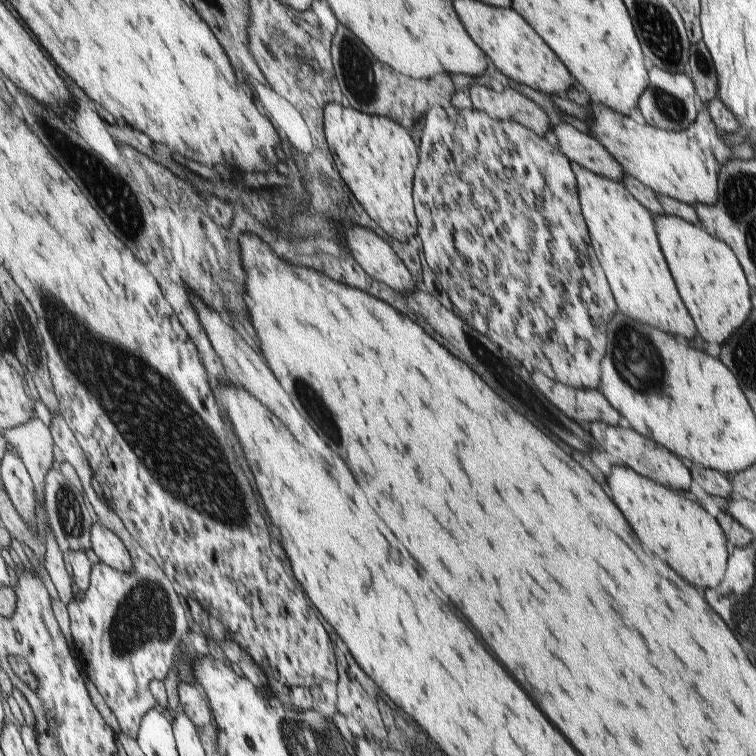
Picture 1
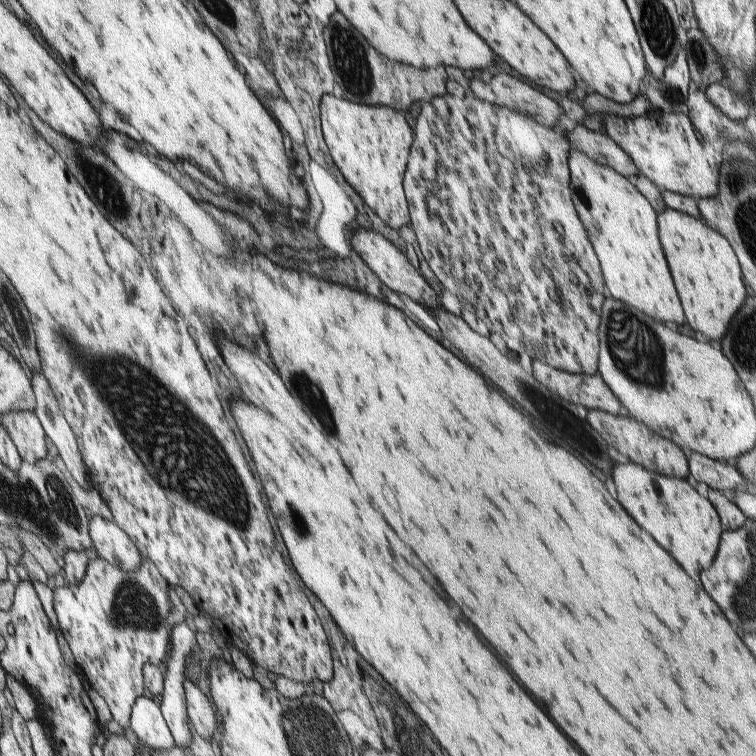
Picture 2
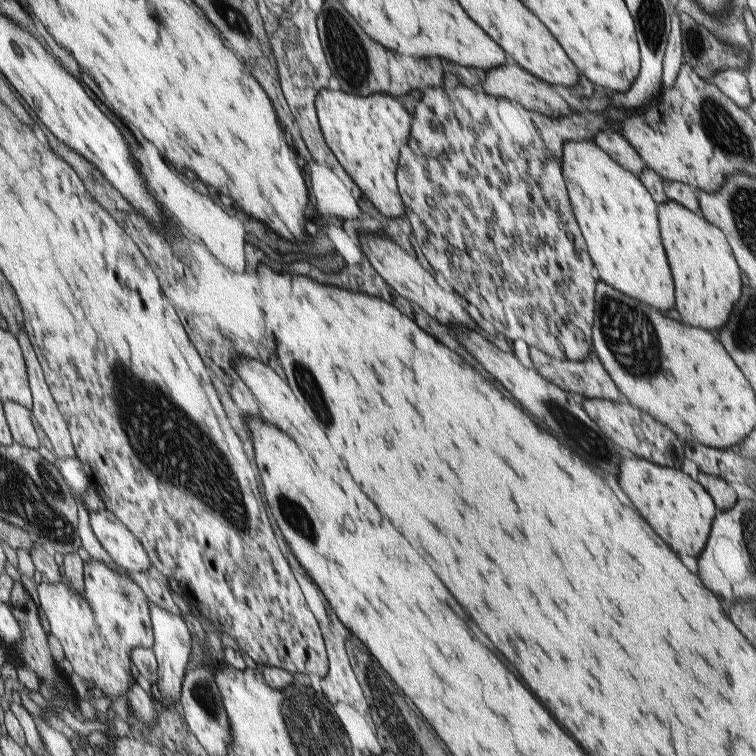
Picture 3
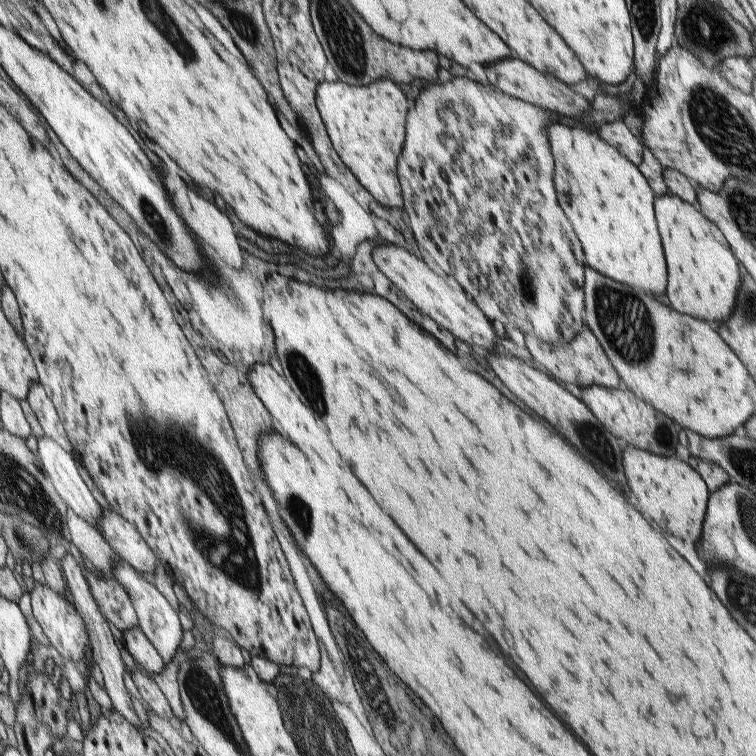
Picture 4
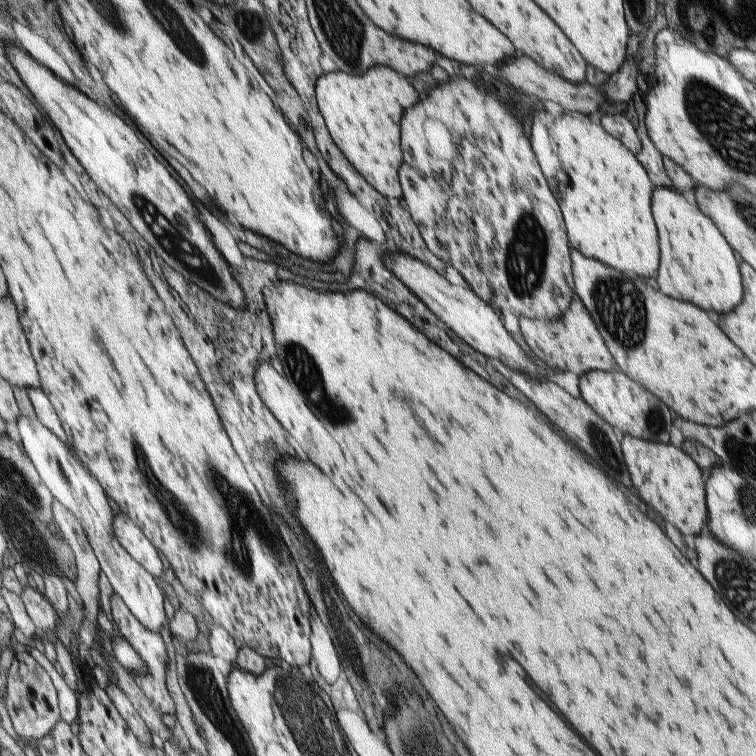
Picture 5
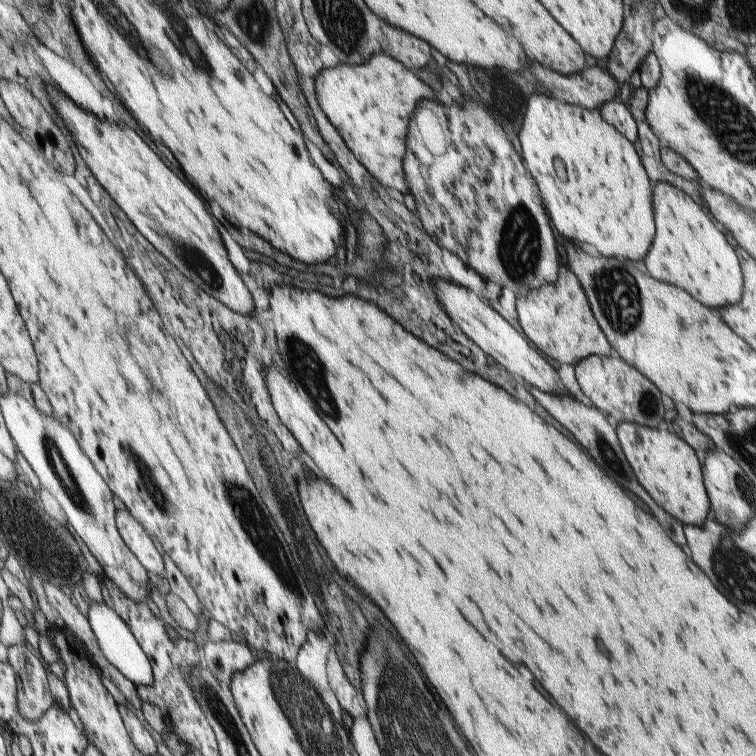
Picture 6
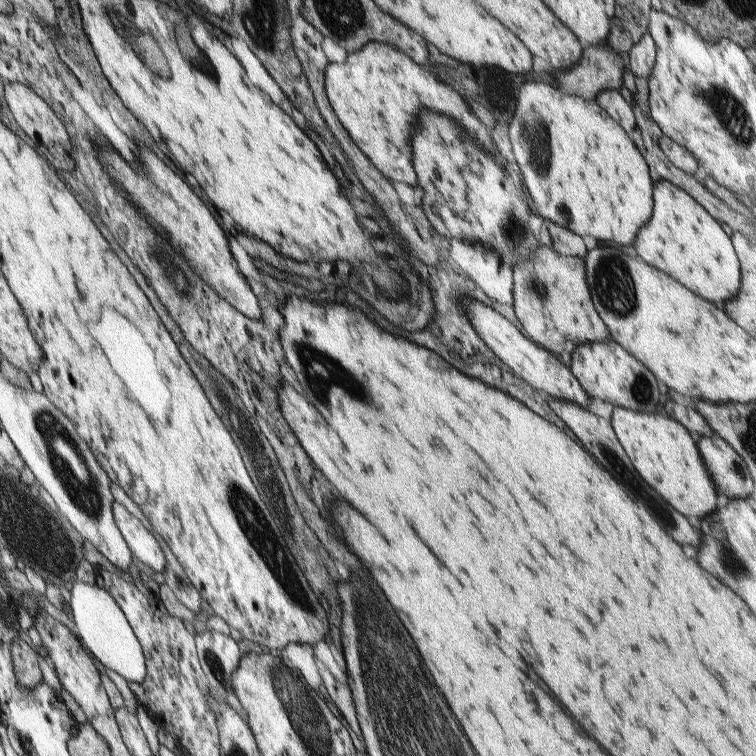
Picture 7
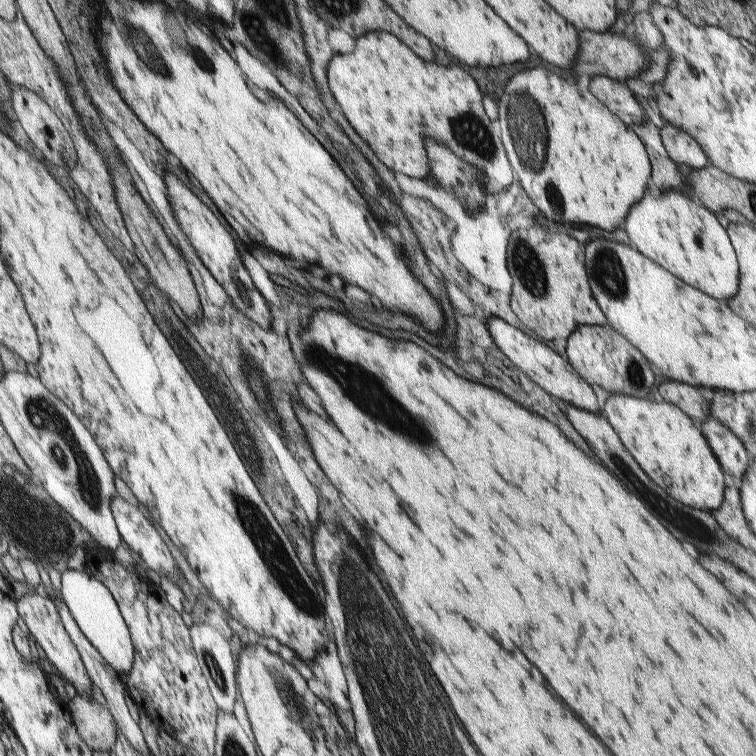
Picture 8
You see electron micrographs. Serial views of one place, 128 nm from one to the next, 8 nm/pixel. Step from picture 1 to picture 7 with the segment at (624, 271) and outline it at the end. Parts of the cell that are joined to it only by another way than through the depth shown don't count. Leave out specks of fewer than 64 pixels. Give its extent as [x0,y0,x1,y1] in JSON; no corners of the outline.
[509,82,653,246]

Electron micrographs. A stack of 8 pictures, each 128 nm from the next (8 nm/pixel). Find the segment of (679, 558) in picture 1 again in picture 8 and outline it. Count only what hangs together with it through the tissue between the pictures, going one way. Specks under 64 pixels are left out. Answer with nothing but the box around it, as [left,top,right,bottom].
[605,395,726,512]

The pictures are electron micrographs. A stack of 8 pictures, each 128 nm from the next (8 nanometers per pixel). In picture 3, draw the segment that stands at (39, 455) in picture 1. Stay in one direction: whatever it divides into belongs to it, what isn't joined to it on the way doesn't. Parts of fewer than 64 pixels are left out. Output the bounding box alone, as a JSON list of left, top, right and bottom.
[5,401,42,450]

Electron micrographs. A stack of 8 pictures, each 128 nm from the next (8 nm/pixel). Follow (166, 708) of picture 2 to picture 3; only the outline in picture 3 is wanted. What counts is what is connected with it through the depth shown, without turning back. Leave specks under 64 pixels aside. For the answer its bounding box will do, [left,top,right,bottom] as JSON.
[151,600,192,705]

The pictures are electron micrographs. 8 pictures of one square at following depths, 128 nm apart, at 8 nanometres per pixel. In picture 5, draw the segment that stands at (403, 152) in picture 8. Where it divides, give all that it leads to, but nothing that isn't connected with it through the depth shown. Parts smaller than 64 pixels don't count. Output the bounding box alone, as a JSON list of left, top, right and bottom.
[315,65,416,200]

